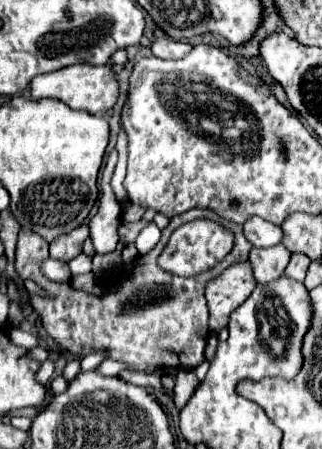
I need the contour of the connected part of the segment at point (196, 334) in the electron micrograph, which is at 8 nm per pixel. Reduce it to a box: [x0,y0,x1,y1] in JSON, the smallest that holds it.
[16,209,252,373]

